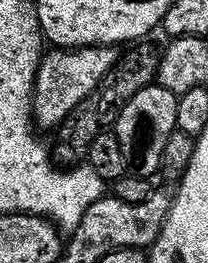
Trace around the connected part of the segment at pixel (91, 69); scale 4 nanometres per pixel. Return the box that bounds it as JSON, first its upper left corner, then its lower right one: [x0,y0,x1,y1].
[31,46,115,127]

